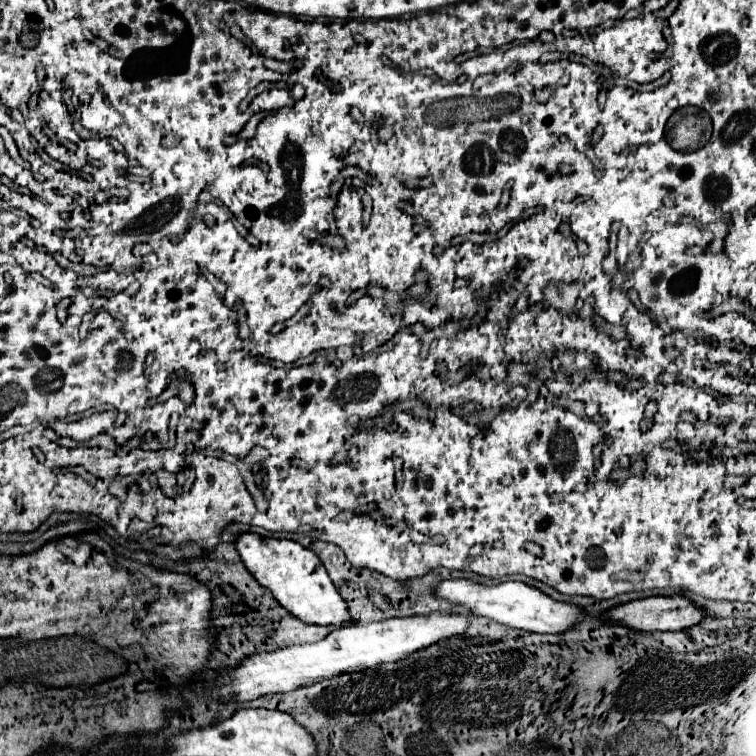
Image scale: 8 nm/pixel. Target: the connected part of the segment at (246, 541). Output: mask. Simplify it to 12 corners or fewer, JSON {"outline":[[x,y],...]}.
{"outline":[[240,535],[246,569],[308,625],[352,625],[312,549]]}

